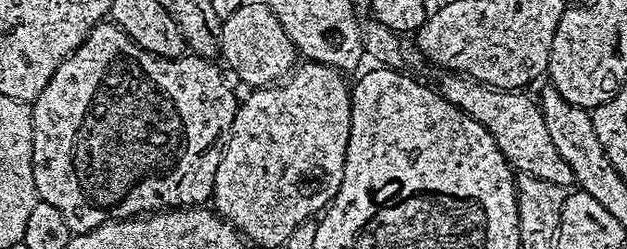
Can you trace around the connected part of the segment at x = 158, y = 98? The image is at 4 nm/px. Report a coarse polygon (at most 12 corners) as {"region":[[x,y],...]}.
{"region":[[100,21],[31,103],[34,189],[77,215],[212,196],[239,106]]}

